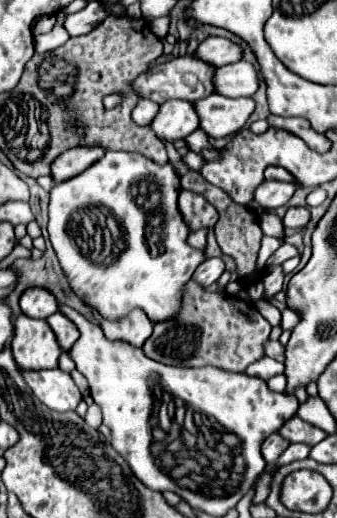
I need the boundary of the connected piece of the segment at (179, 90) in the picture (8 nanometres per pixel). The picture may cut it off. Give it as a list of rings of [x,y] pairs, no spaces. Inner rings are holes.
[[[179,56],[179,58],[173,58],[165,64],[157,64],[151,68],[151,72],[145,72],[141,74],[137,80],[135,80],[135,90],[139,92],[141,98],[149,98],[157,104],[163,104],[171,98],[179,98],[179,100],[189,100],[189,102],[195,102],[199,98],[207,98],[209,94],[215,92],[215,72],[217,68],[195,58],[195,56]]]

